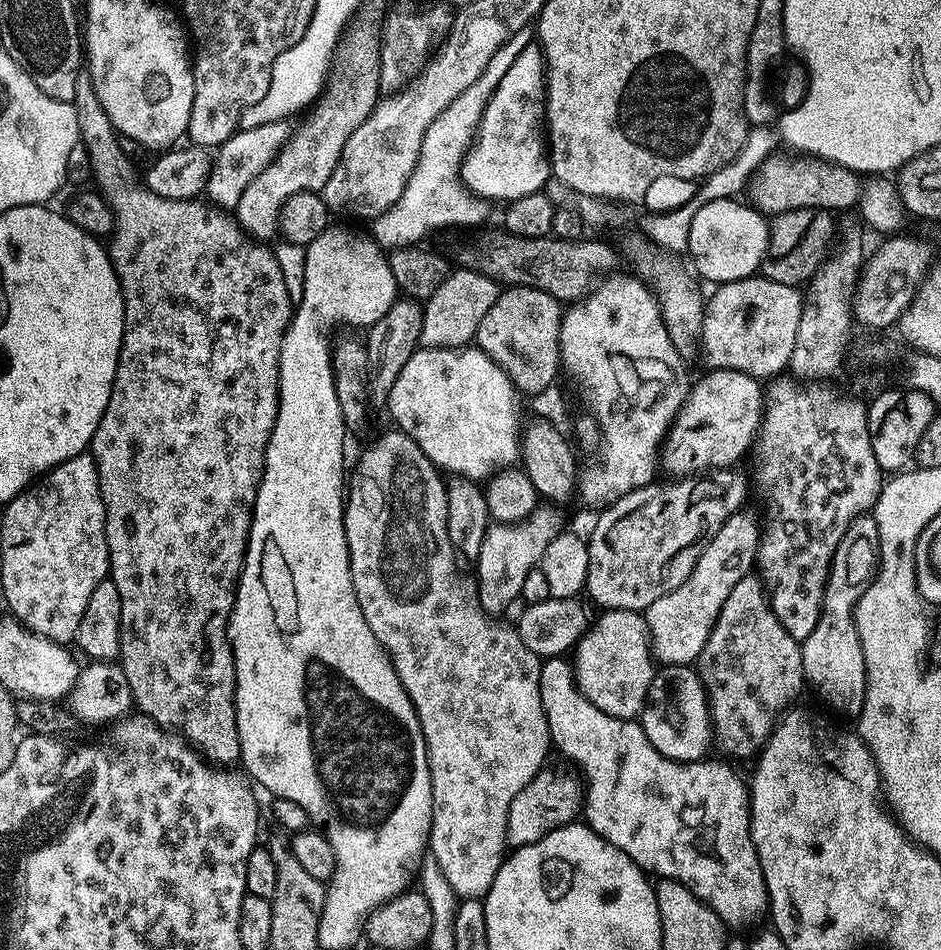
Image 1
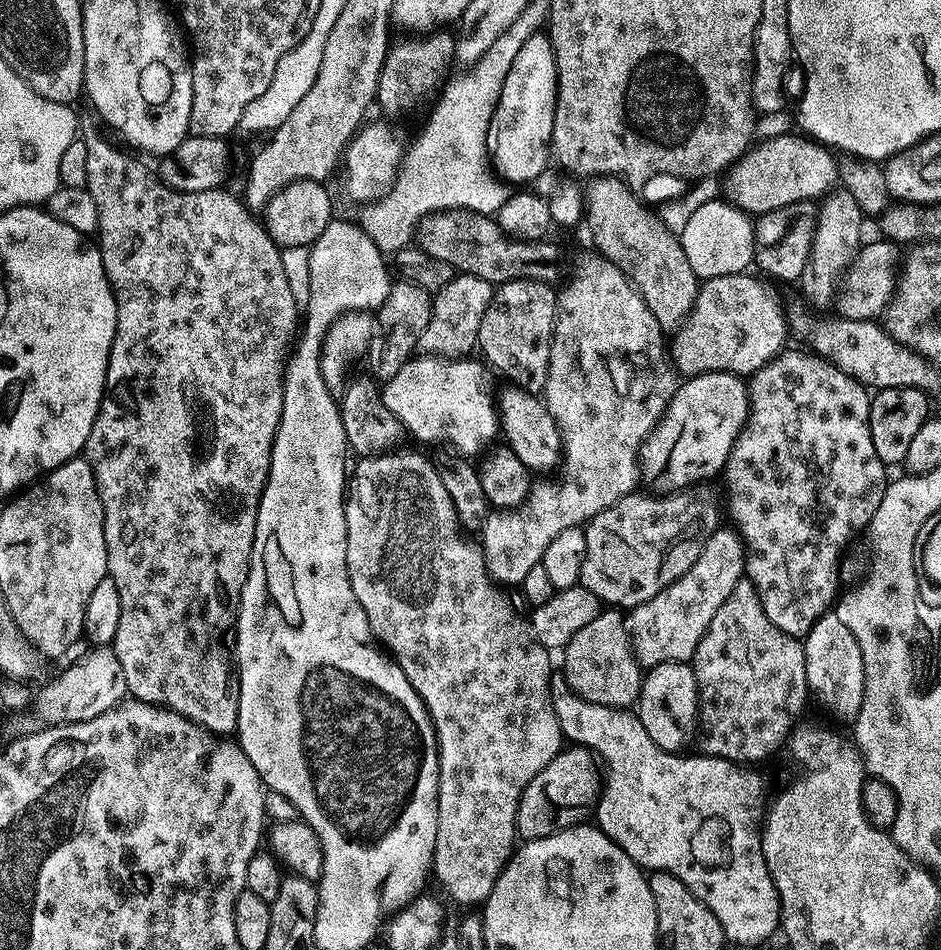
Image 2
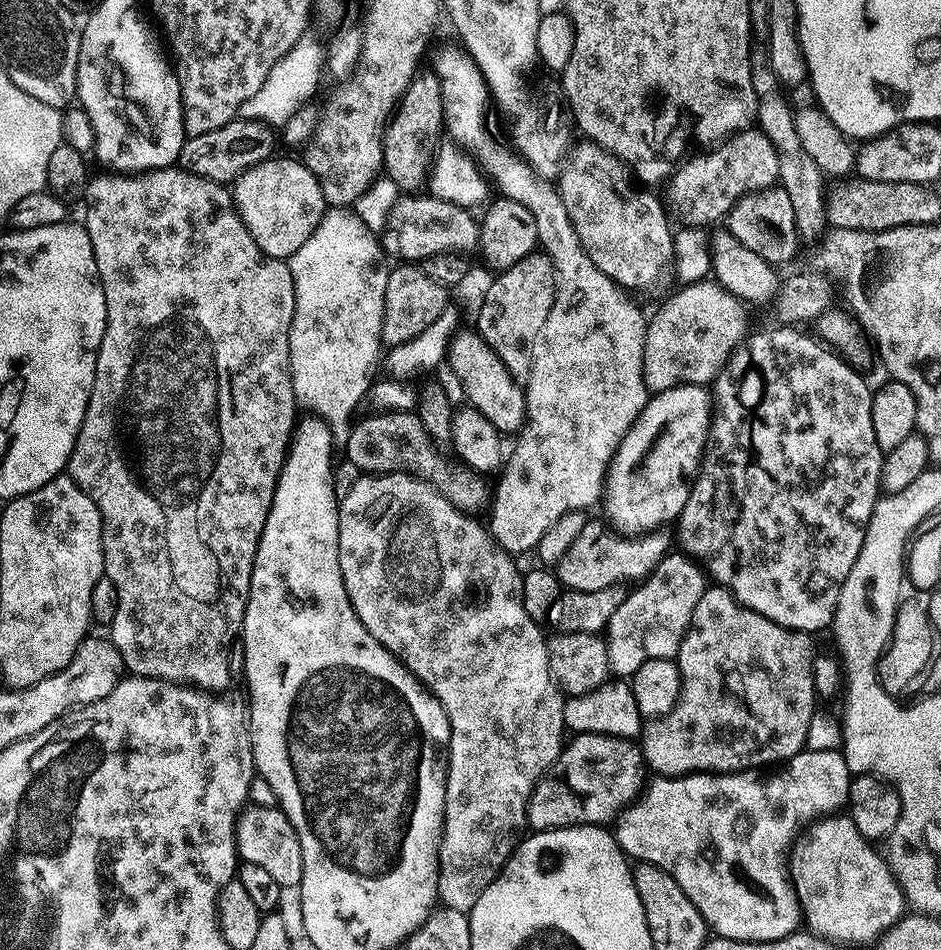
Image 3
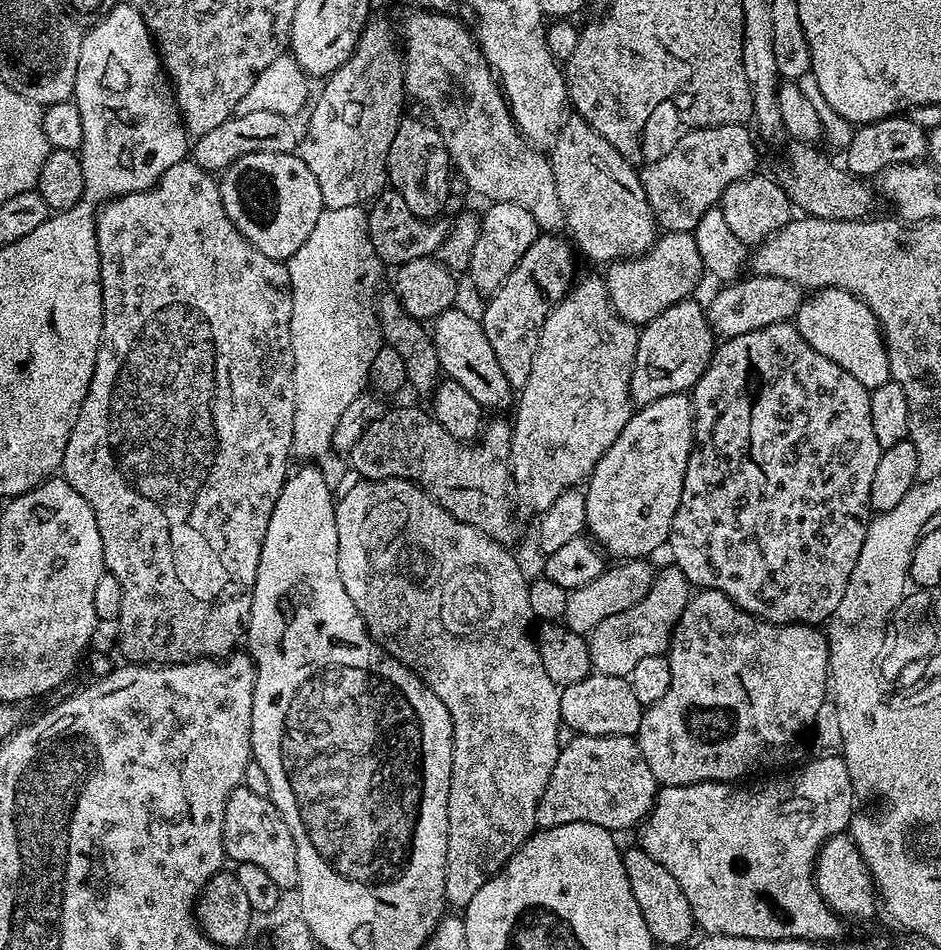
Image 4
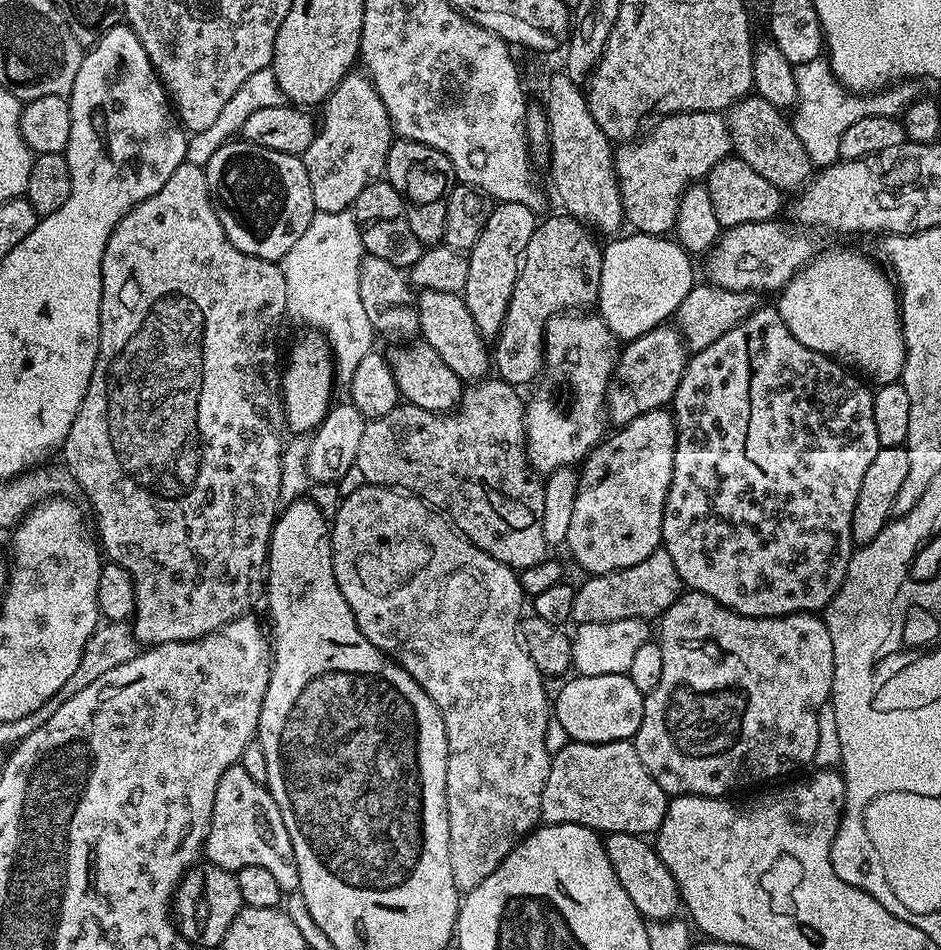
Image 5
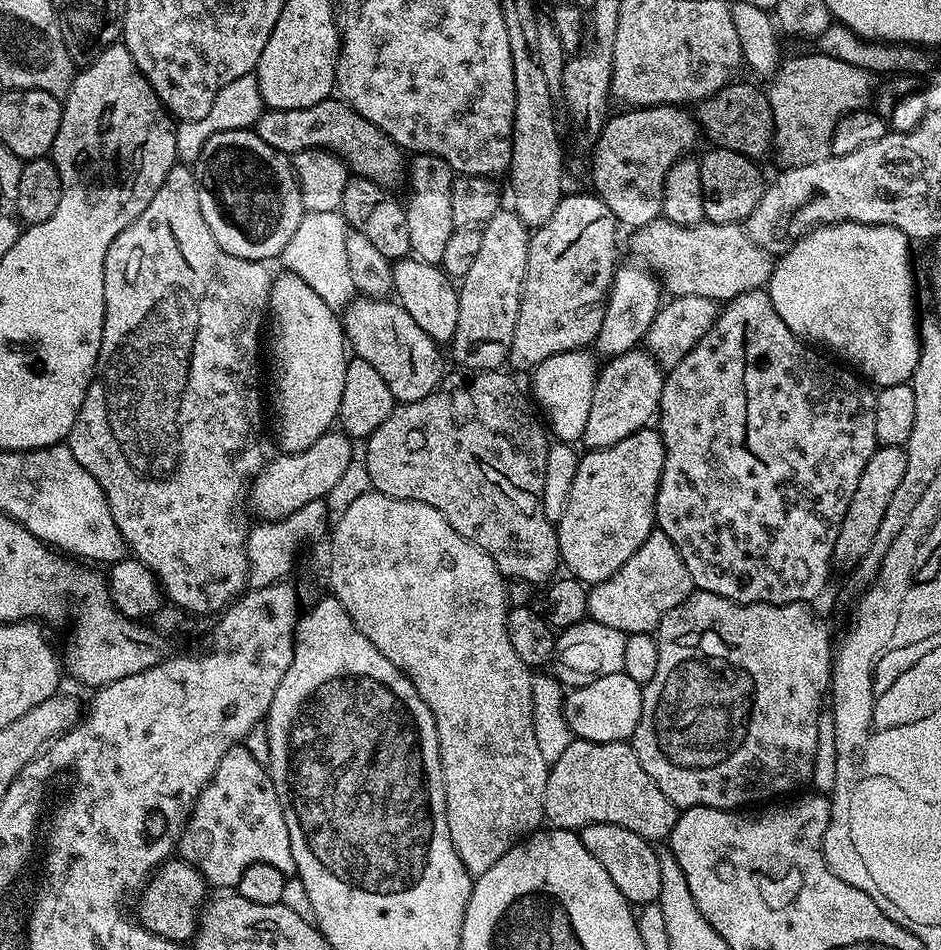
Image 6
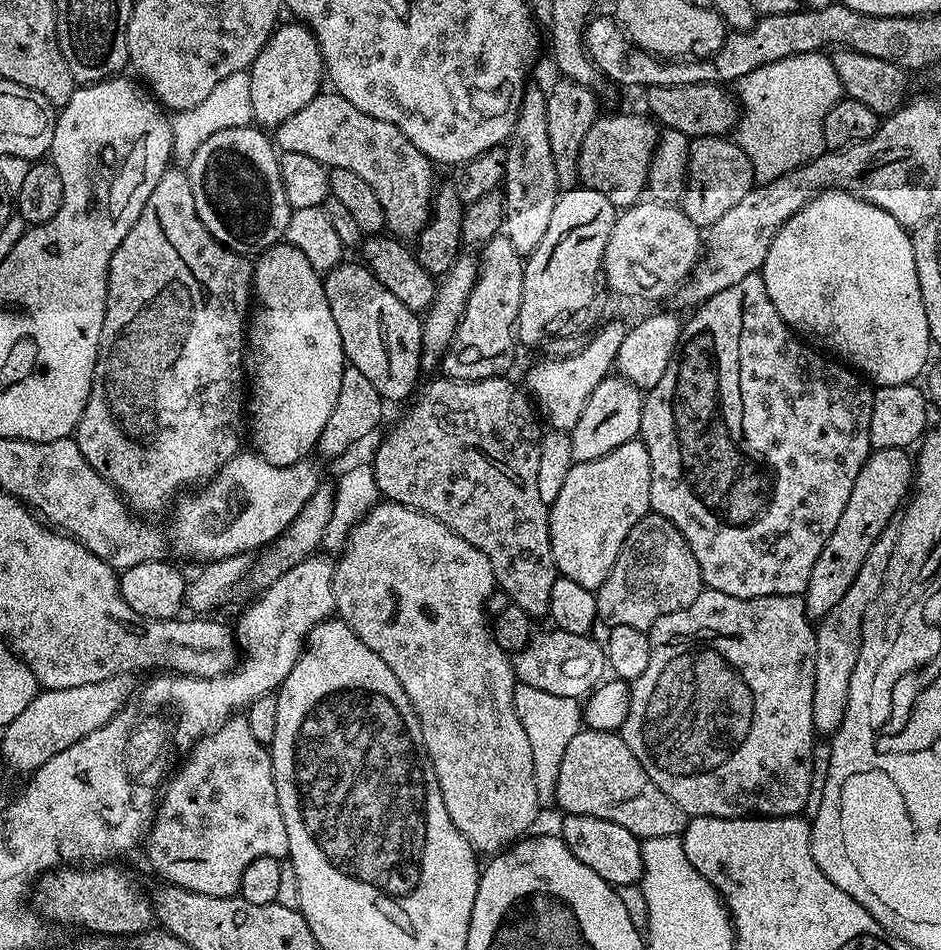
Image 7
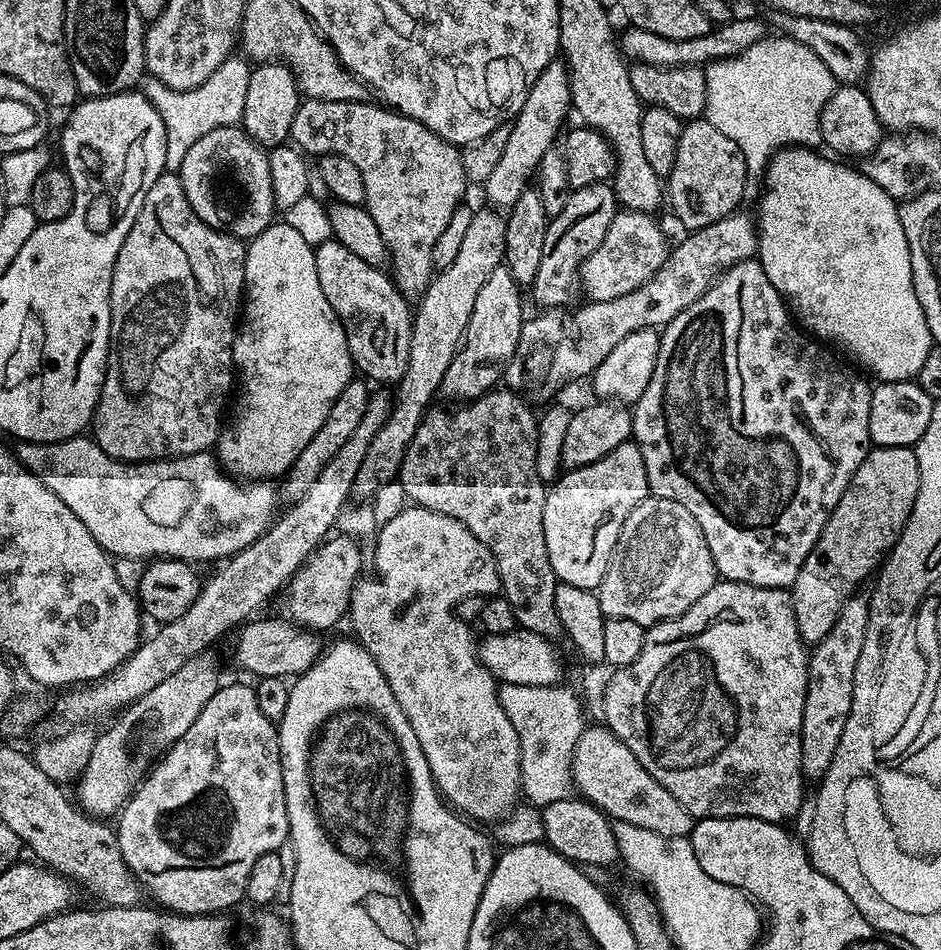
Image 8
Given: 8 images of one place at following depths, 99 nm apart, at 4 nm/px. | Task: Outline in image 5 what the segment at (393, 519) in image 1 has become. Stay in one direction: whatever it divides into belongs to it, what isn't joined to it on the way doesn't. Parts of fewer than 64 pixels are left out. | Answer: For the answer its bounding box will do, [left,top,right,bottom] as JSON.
[330,486,552,893]

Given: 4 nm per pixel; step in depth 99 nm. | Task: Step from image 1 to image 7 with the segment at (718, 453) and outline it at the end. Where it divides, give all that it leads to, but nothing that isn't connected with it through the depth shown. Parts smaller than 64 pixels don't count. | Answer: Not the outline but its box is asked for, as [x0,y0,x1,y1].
[548,438,650,588]

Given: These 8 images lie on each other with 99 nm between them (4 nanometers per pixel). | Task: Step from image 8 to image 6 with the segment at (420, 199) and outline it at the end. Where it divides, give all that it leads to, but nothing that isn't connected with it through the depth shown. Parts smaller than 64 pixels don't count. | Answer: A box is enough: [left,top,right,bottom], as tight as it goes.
[254,98,406,190]

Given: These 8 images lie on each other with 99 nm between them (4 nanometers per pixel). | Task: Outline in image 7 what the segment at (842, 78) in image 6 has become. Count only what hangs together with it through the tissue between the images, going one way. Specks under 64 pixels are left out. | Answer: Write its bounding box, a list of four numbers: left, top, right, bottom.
[734,52,842,184]

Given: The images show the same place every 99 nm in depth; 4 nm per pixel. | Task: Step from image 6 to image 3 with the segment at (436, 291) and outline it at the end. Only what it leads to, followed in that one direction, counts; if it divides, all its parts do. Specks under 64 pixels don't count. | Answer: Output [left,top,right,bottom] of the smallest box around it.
[446,330,528,434]

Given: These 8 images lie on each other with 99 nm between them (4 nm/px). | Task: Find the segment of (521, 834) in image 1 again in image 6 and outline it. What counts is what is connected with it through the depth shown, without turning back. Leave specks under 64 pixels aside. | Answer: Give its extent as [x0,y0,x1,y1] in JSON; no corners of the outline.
[544,738,678,842]

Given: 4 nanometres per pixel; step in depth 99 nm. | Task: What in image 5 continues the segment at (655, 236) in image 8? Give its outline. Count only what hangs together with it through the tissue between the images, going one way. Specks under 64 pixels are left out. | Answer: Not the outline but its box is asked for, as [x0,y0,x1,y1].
[706,218,818,293]

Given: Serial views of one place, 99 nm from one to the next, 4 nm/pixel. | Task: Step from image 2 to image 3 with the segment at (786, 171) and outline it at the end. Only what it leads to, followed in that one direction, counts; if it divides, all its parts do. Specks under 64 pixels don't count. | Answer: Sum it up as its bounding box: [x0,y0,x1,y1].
[666,127,780,226]

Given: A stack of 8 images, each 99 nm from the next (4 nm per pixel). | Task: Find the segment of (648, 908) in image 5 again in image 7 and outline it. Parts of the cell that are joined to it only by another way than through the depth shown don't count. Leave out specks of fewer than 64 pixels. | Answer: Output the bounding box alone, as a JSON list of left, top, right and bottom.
[558,816,644,886]

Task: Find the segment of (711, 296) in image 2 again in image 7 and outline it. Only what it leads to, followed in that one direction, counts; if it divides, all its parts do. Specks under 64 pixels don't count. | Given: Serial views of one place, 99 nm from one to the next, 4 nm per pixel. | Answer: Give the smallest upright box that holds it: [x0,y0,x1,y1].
[570,374,643,461]

